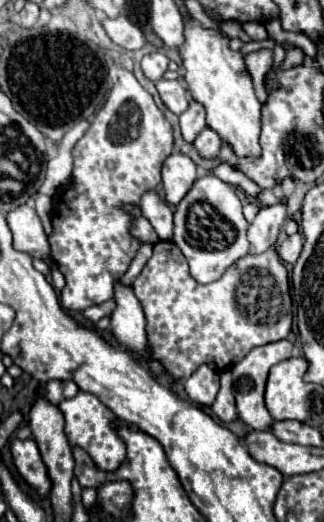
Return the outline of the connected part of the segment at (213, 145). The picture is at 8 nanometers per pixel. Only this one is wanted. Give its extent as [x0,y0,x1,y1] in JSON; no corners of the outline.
[195,127,221,161]

